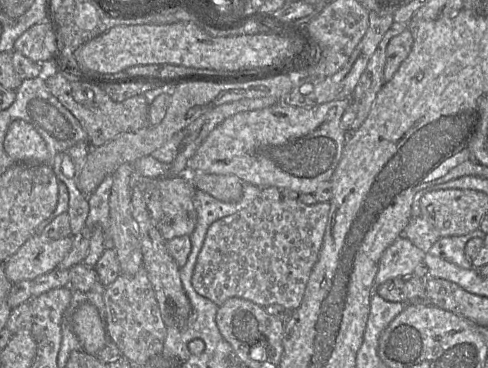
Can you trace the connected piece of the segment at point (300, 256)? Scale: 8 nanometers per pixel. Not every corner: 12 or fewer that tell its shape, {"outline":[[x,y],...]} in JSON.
{"outline":[[262,188],[209,226],[193,288],[295,311],[330,202]]}

